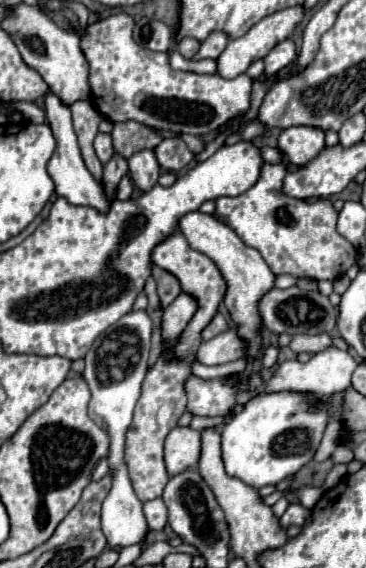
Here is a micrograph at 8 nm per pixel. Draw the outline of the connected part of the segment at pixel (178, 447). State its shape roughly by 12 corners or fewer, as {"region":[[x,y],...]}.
{"region":[[176,427],[164,443],[168,475],[196,467],[200,431]]}

